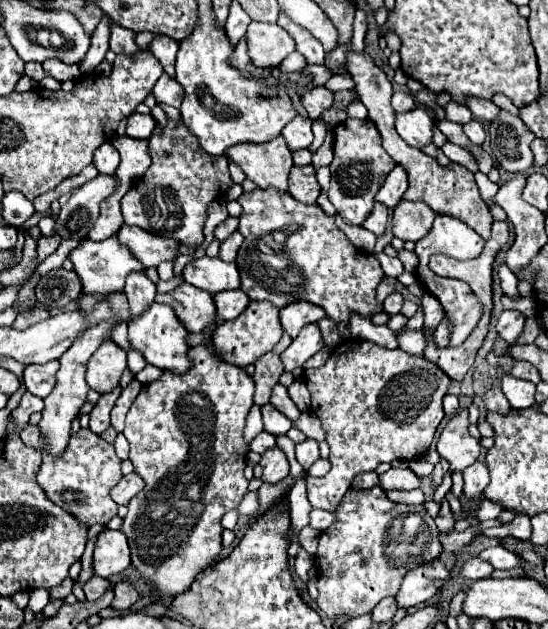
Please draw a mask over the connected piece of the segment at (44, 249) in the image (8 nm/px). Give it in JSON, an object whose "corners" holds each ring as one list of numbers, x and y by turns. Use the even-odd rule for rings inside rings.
{"corners":[[41,235,41,237,37,241,37,259,39,262,42,262,45,258,47,258,50,254,55,252,61,242,60,236,55,237,47,237]]}

